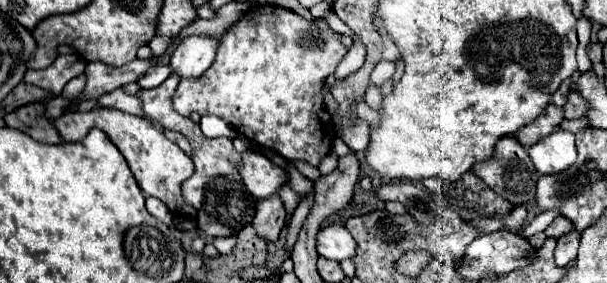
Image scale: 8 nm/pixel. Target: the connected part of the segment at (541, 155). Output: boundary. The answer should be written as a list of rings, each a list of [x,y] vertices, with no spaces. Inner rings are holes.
[[[555,131],[543,141],[531,145],[529,157],[541,175],[561,173],[577,159],[575,135],[569,131]]]

